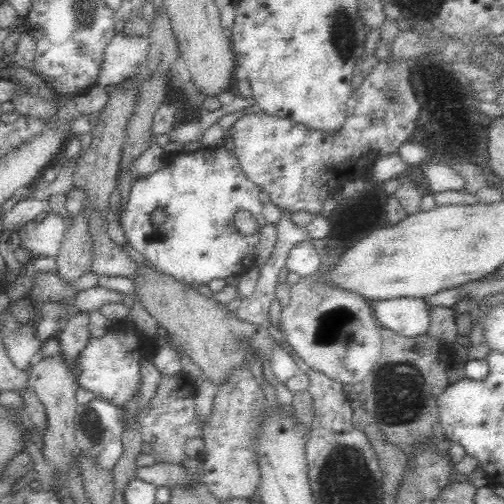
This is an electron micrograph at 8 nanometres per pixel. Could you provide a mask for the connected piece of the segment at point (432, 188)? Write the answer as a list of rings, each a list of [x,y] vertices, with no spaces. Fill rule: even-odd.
[[[424,160],[415,167],[428,182],[427,192],[433,194],[446,190],[463,191],[464,177],[447,164],[434,164]]]

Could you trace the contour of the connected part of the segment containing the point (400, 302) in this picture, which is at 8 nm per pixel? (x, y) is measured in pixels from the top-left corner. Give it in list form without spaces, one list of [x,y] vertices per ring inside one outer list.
[[[394,298],[371,303],[377,323],[403,337],[427,332],[430,324],[429,306],[420,298]]]

